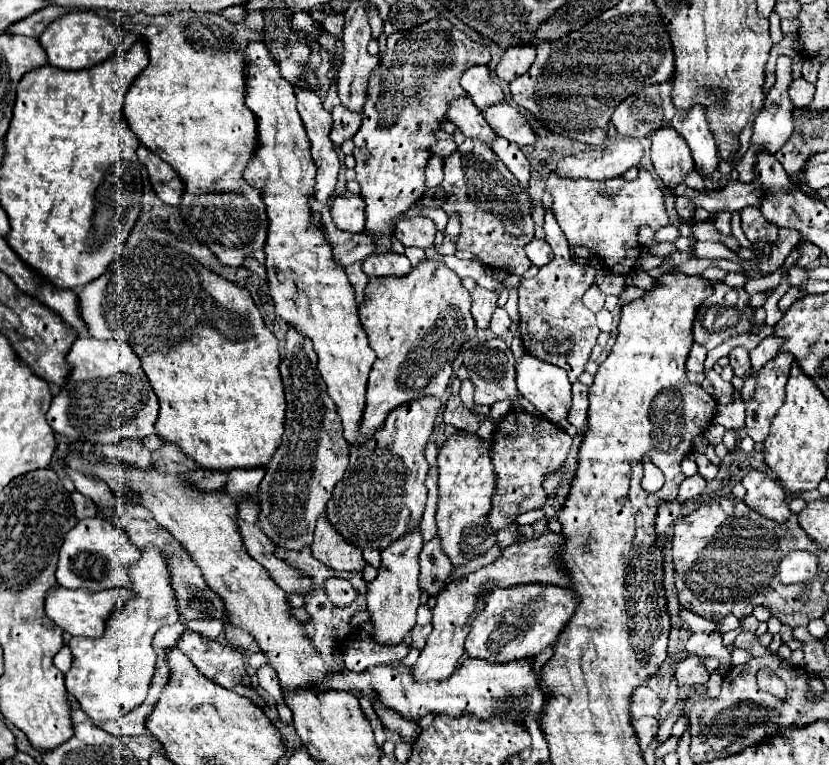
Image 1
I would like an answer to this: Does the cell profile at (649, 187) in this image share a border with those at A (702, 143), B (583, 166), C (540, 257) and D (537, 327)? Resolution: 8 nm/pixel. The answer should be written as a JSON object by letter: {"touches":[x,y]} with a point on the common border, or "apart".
{"A":"apart","B":{"touches":[584,178]},"C":"apart","D":{"touches":[561,230]}}

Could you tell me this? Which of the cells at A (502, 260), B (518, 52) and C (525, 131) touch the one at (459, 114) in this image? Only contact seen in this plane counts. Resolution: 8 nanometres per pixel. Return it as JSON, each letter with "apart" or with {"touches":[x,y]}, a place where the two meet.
{"A":{"touches":[479,140]},"B":"apart","C":{"touches":[489,124]}}

